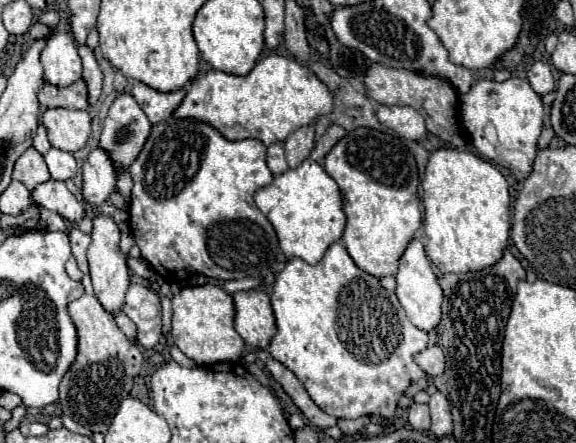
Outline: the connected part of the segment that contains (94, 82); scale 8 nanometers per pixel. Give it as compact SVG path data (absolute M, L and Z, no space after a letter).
M87 44L79 46L79 56L83 60L83 80L87 82L87 88L89 88L89 104L93 106L99 100L99 94L101 94L103 74L101 74L97 60L95 60L93 50Z

